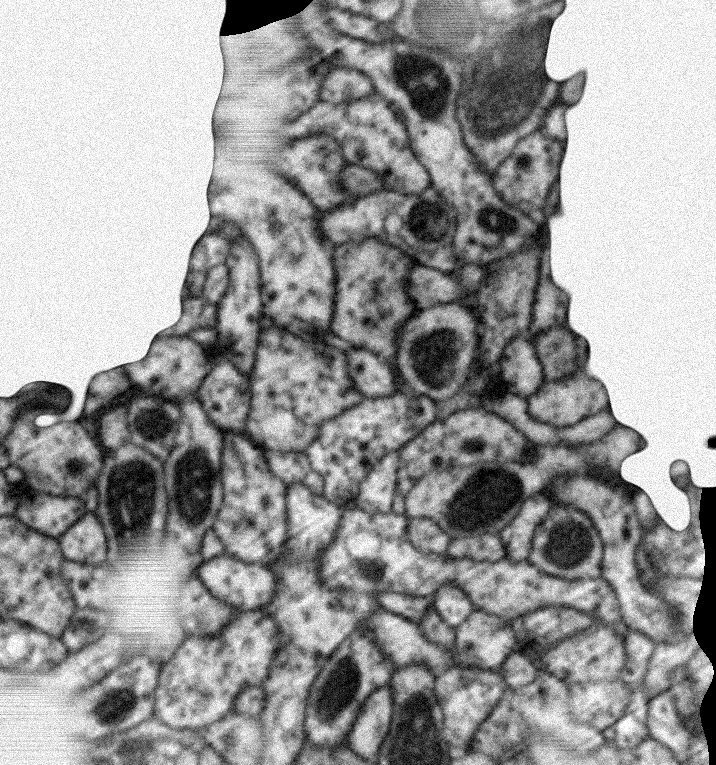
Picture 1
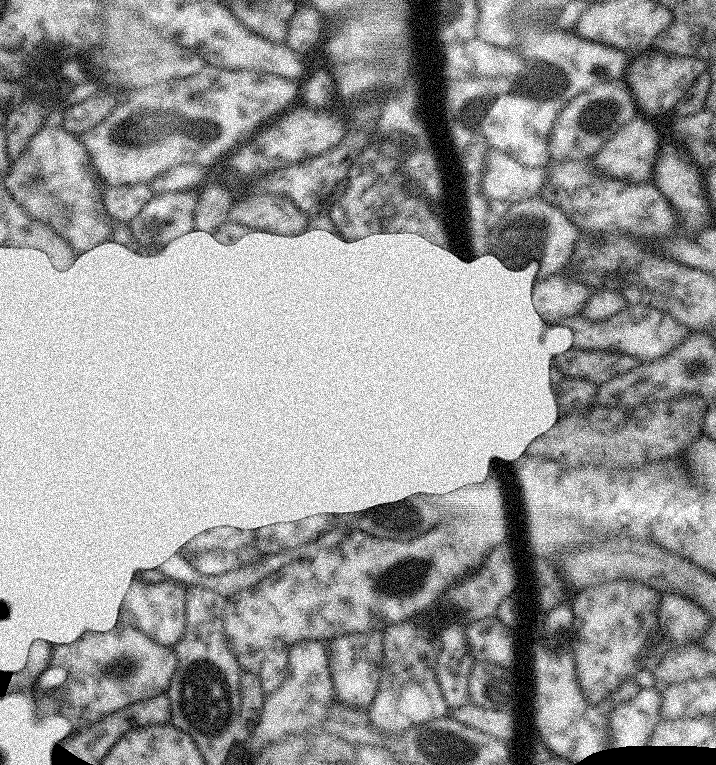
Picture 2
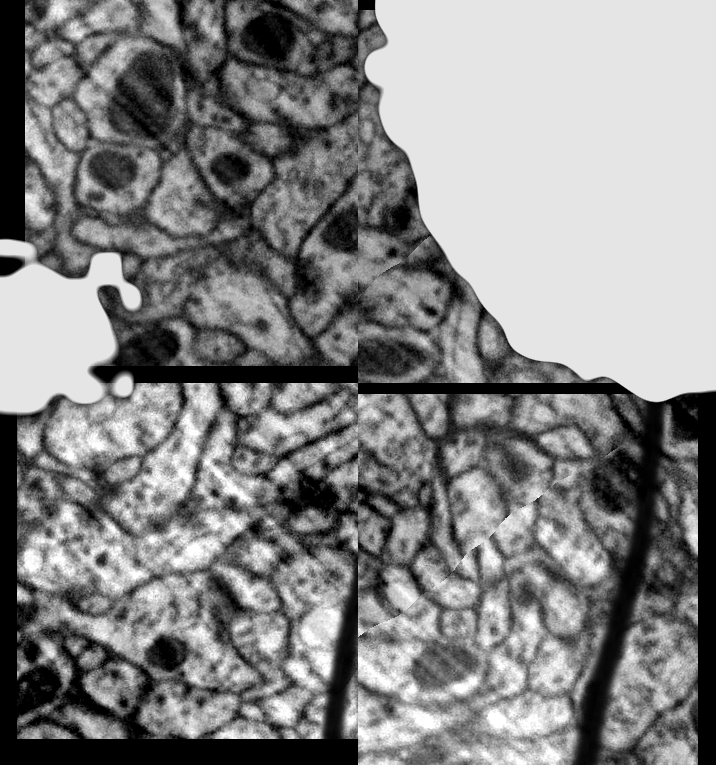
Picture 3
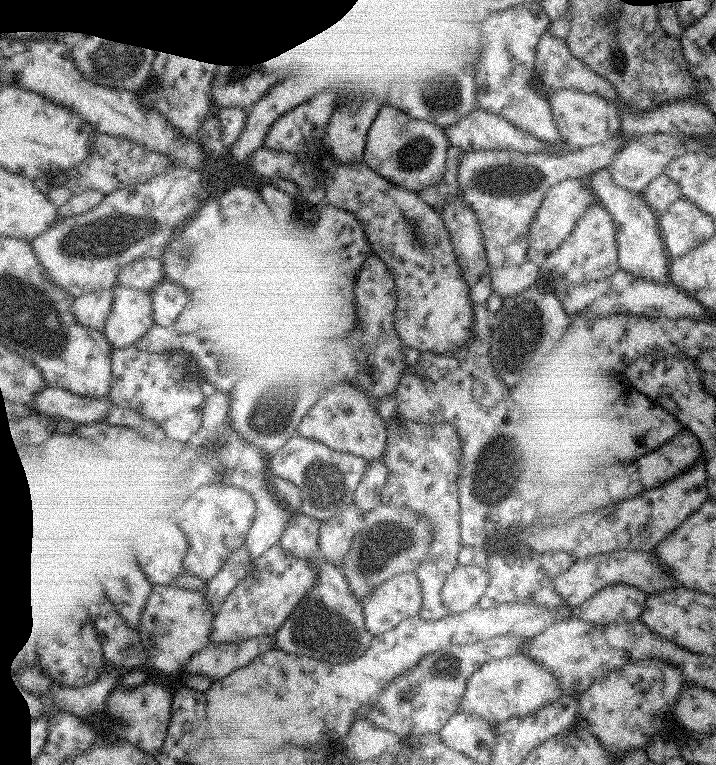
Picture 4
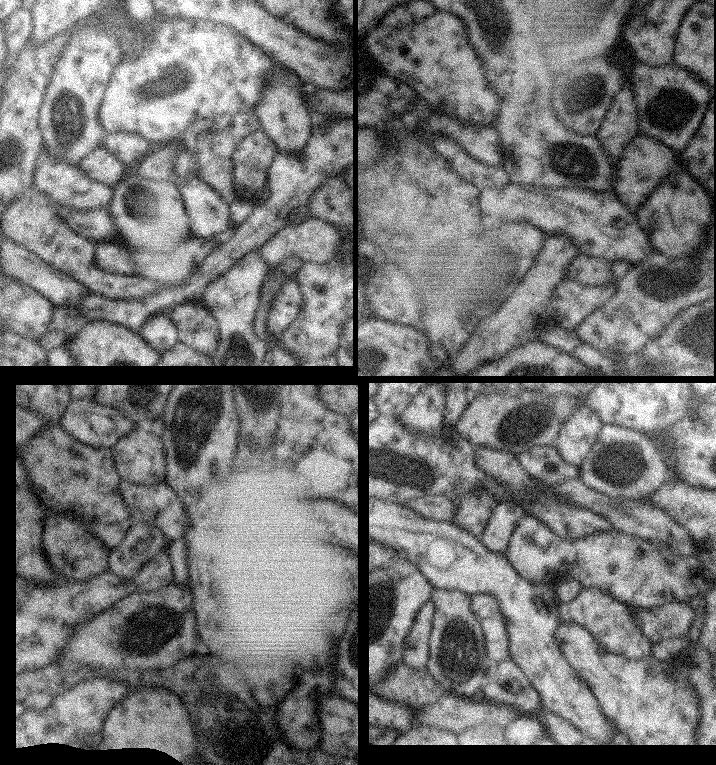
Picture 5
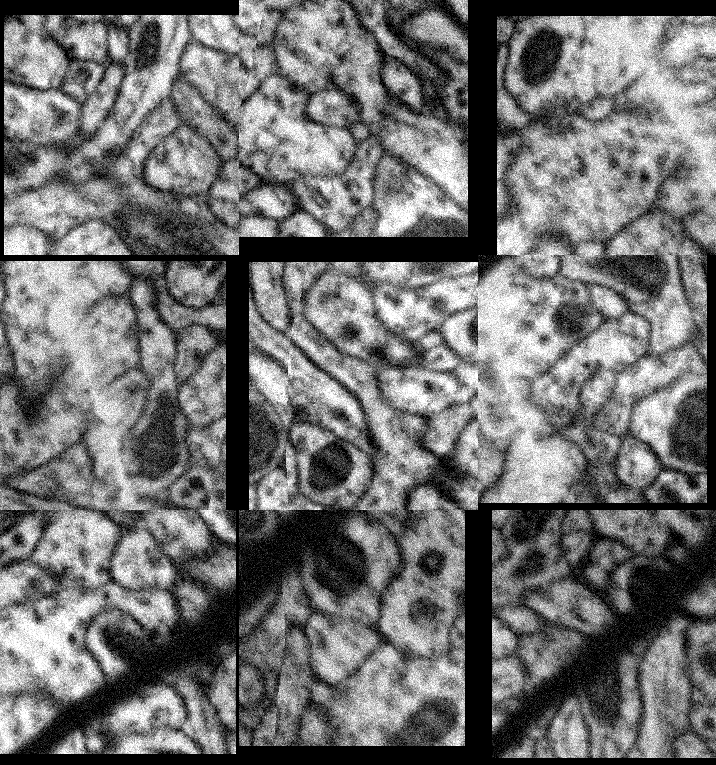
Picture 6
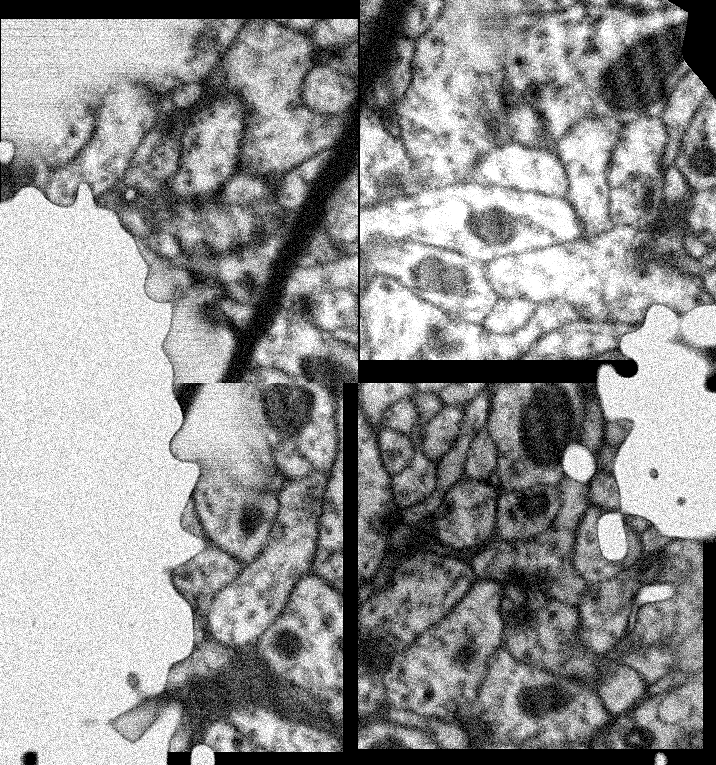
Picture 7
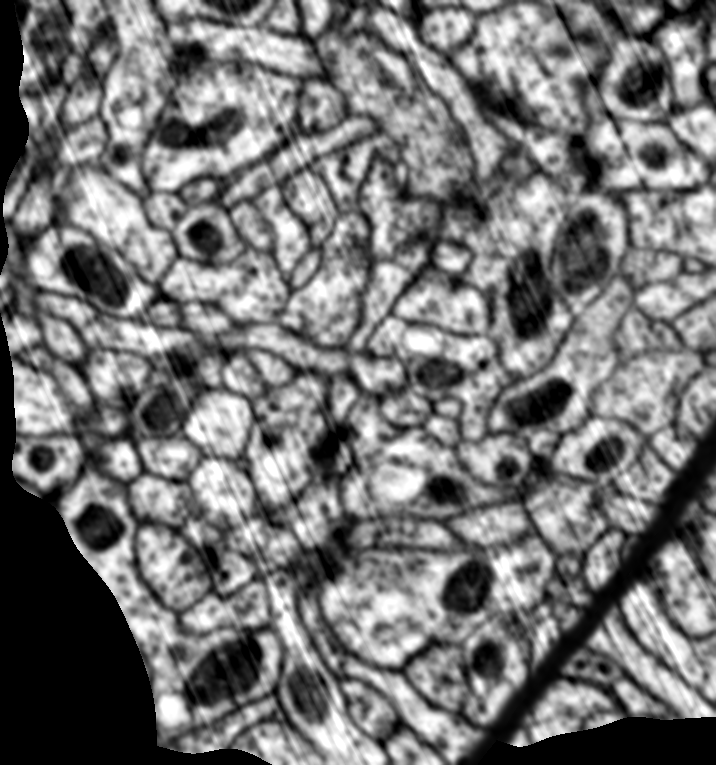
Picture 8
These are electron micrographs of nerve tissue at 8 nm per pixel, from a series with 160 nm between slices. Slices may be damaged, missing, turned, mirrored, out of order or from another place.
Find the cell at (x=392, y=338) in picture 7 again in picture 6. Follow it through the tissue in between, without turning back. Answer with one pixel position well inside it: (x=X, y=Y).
(x=40, y=648)

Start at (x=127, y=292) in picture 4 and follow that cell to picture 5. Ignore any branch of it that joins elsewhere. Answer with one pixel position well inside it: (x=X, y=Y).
(x=149, y=214)

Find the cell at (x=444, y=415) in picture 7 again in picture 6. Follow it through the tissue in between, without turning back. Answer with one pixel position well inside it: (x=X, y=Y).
(x=652, y=373)

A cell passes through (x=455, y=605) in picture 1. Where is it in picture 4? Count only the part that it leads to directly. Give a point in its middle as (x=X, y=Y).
(x=475, y=737)

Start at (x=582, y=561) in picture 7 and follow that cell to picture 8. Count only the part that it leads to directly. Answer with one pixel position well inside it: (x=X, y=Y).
(x=677, y=446)

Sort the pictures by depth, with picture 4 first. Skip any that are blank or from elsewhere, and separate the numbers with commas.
4, 2, 8, 5, 1, 6, 3, 7

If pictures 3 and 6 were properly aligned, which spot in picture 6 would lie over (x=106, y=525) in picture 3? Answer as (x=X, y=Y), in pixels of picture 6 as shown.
(x=583, y=164)

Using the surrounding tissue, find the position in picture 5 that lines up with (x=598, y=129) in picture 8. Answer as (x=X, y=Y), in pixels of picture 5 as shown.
(x=533, y=133)

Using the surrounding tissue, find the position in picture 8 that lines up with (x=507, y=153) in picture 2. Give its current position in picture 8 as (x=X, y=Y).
(x=561, y=127)

